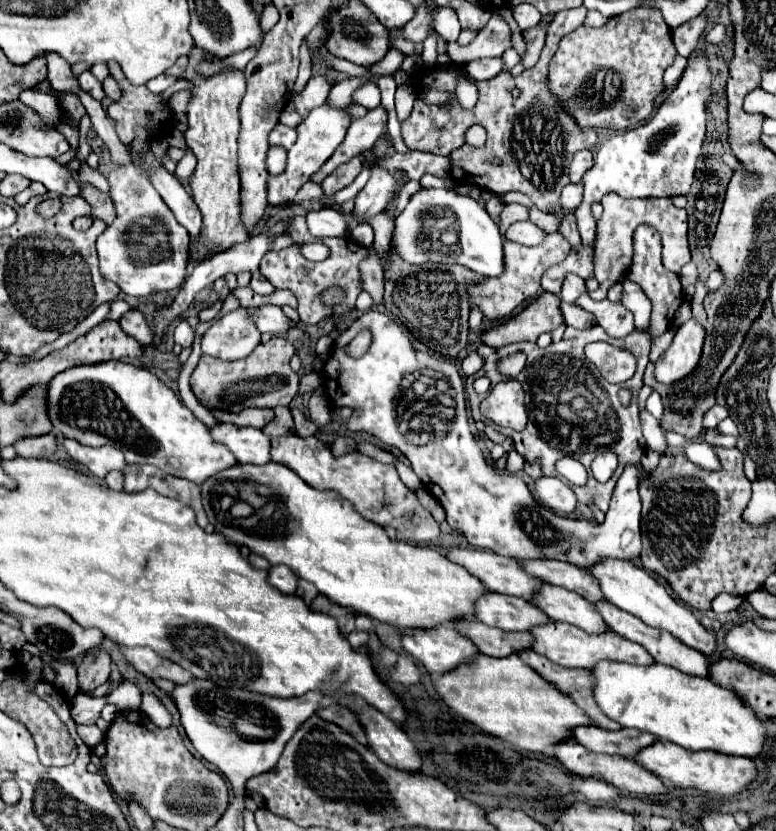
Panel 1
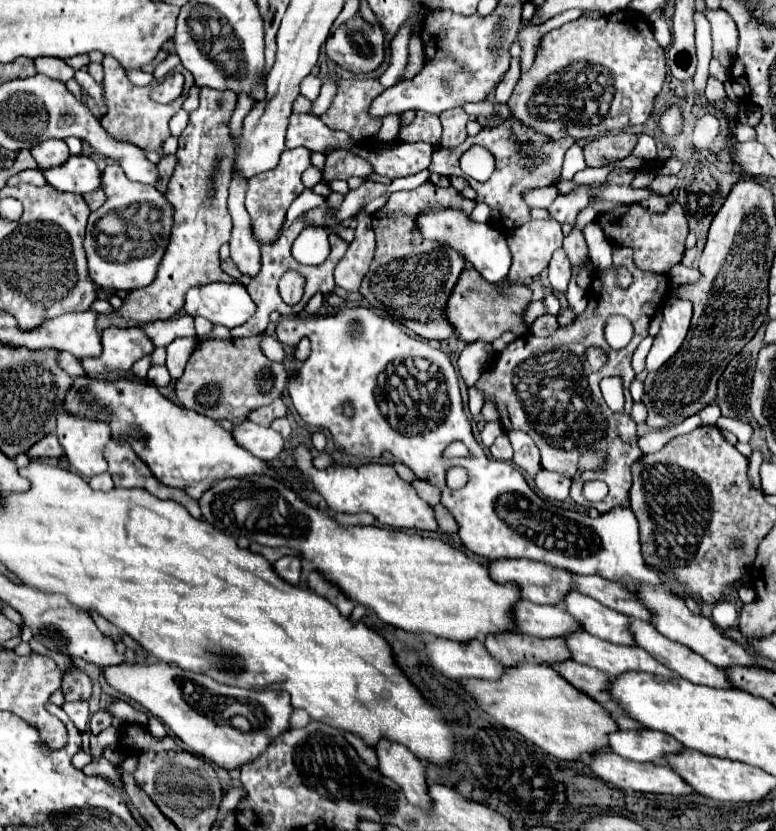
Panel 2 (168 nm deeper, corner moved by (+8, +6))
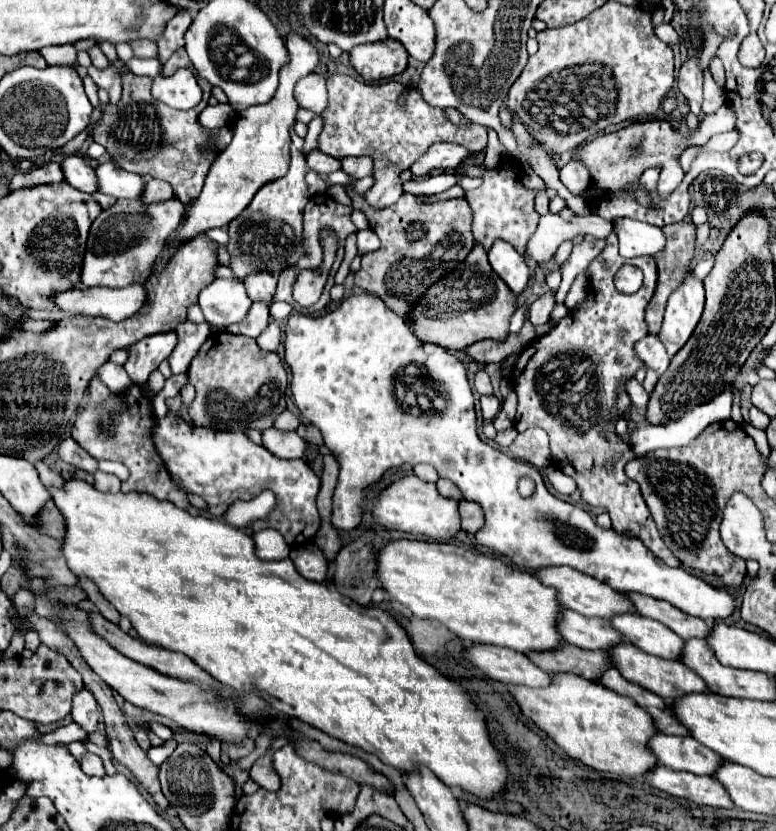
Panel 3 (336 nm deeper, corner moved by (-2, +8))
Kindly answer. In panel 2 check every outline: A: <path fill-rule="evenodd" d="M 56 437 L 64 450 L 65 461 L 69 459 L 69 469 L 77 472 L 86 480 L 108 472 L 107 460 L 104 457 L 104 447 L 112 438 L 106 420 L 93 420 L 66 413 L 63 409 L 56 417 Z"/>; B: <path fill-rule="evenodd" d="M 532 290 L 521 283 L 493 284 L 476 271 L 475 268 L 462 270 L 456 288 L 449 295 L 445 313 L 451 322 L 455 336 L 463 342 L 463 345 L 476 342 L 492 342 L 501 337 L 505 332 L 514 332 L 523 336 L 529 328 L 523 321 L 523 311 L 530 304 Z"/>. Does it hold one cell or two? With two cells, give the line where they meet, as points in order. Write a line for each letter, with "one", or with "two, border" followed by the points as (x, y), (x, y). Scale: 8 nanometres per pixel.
A: one
B: one

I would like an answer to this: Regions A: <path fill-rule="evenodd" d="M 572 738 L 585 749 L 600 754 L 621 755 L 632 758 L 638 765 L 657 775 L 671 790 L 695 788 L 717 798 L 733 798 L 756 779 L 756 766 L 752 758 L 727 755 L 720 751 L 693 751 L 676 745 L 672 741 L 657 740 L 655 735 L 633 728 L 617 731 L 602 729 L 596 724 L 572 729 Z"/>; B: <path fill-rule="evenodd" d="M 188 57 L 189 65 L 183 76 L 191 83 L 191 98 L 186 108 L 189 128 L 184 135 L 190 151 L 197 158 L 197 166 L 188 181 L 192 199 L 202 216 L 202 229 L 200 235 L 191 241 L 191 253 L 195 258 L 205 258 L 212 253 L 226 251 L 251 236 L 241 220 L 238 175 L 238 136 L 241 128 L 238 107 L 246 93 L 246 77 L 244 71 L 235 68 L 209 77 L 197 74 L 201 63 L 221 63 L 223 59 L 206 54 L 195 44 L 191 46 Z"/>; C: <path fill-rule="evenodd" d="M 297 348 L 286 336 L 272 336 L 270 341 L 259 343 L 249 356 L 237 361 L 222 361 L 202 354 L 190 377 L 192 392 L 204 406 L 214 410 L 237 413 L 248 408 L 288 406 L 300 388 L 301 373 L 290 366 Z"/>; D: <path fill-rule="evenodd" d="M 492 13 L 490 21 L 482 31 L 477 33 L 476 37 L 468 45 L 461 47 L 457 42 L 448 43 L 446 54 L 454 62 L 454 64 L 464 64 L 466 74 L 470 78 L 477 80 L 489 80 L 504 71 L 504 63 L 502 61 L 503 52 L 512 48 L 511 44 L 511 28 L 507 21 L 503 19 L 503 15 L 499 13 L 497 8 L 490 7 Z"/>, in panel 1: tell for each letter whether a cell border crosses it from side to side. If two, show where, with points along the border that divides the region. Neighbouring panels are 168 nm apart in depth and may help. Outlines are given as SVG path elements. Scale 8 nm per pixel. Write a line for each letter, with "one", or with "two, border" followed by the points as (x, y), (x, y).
A: two, border (658, 740), (645, 746), (632, 758)
B: one
C: one
D: two, border (501, 58), (498, 56), (478, 57), (464, 64)

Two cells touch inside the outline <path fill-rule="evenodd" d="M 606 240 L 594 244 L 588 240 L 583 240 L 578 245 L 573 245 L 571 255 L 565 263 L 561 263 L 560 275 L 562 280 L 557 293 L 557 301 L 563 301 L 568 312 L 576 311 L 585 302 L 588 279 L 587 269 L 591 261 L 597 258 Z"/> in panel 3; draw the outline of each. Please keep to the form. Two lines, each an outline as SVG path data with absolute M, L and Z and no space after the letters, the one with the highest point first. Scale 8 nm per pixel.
M585 239L582 243L573 245L569 259L567 259L565 263L561 263L560 266L562 280L555 294L557 301L564 300L564 297L566 297L569 292L571 284L576 281L578 275L586 274L589 264L601 254L605 244L606 240L594 244Z
M586 274L578 275L571 284L567 296L564 297L565 308L568 312L576 311L585 302L588 279Z

